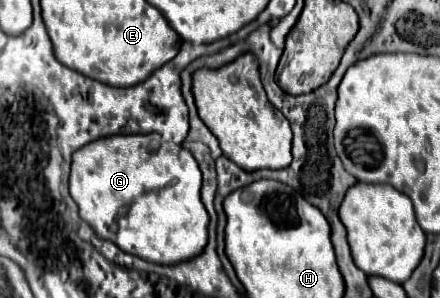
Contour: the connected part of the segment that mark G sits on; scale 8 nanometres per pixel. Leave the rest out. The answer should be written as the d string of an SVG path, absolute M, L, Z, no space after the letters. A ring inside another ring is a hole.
M109 135L101 137L73 155L69 191L79 205L79 215L99 237L119 245L125 253L159 265L177 265L195 257L207 245L209 213L201 201L201 171L185 147L171 147L159 135Z

